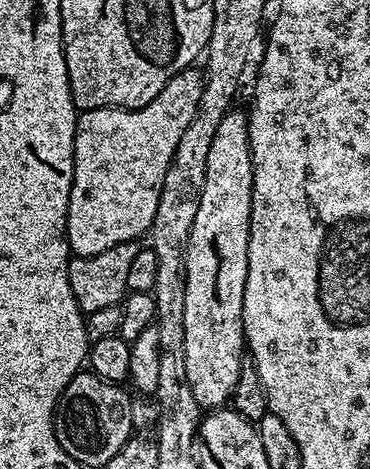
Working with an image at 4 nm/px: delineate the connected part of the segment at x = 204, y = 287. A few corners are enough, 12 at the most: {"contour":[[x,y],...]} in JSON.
{"contour":[[223,117],[191,225],[183,357],[202,409],[246,350],[249,117]]}

